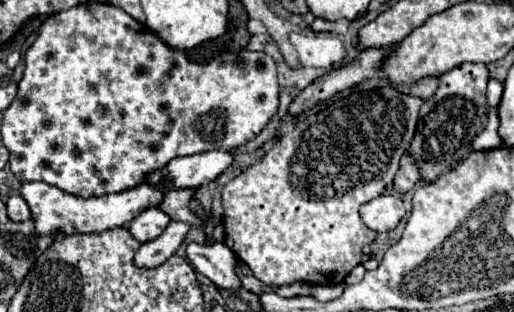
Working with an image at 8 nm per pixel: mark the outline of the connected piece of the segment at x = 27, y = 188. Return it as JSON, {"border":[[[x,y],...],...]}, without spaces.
{"border":[[[25,182],[21,186],[21,196],[29,204],[31,218],[35,220],[35,230],[41,236],[57,236],[57,234],[71,236],[71,234],[105,232],[105,230],[129,224],[129,220],[139,216],[143,210],[155,208],[163,200],[163,192],[153,192],[153,188],[145,188],[145,184],[139,184],[135,188],[129,188],[117,194],[83,198],[83,196],[67,194],[45,182]]]}

